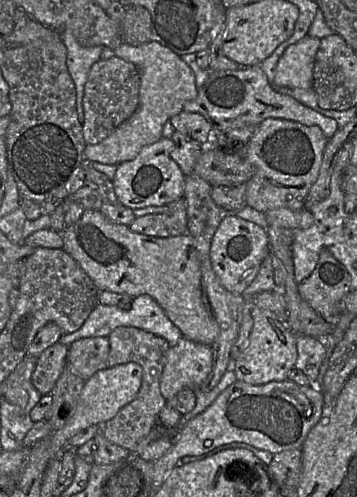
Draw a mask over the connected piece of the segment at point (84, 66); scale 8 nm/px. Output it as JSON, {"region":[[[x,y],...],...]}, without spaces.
{"region":[[[71,31],[58,32],[67,51],[66,64],[76,87],[78,120],[84,122],[83,98],[86,82],[92,66],[101,59],[104,46],[83,47]]]}

